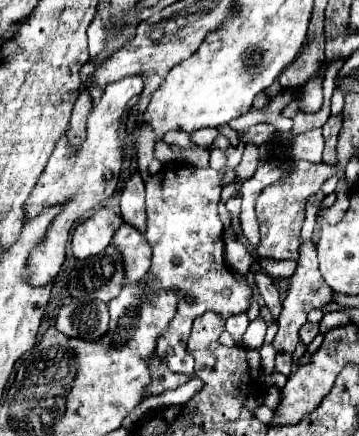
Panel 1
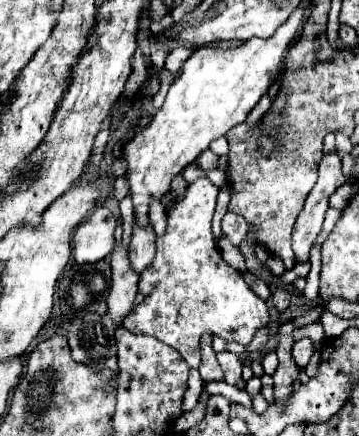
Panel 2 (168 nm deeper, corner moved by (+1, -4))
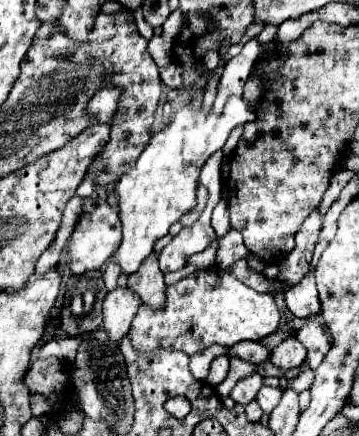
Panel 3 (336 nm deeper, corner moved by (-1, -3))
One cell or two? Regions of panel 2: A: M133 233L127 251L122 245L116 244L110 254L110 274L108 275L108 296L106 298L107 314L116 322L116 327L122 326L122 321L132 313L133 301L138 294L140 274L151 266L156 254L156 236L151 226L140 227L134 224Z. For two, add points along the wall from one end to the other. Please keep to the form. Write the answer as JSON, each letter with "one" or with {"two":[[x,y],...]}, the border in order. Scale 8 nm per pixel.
{"A":{"two":[[128,251],[127,256],[130,268],[139,274]]}}

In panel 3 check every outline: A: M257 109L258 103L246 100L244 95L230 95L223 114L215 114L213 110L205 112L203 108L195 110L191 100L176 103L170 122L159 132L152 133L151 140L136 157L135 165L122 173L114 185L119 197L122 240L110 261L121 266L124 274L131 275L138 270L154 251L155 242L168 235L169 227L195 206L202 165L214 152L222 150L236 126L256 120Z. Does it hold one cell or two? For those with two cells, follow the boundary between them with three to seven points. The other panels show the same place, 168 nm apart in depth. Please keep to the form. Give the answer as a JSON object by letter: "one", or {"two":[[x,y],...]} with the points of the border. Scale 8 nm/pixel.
{"A":"one"}

